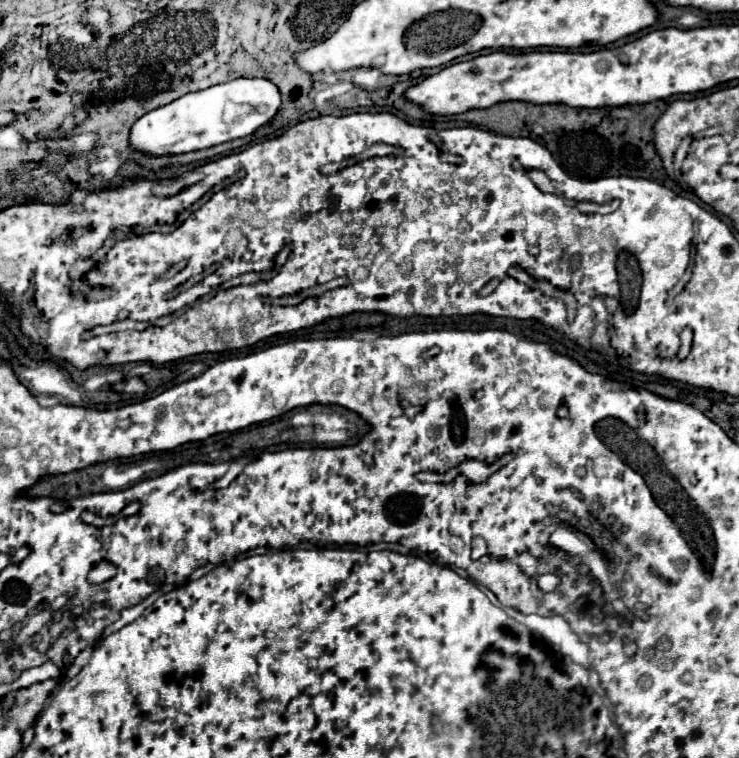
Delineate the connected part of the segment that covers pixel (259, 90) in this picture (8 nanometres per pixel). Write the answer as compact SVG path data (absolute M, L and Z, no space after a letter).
M237 78L225 84L209 86L205 90L189 92L173 100L171 104L141 116L131 126L129 148L155 158L205 150L253 134L259 126L263 126L277 114L279 106L281 106L281 94L271 80Z

